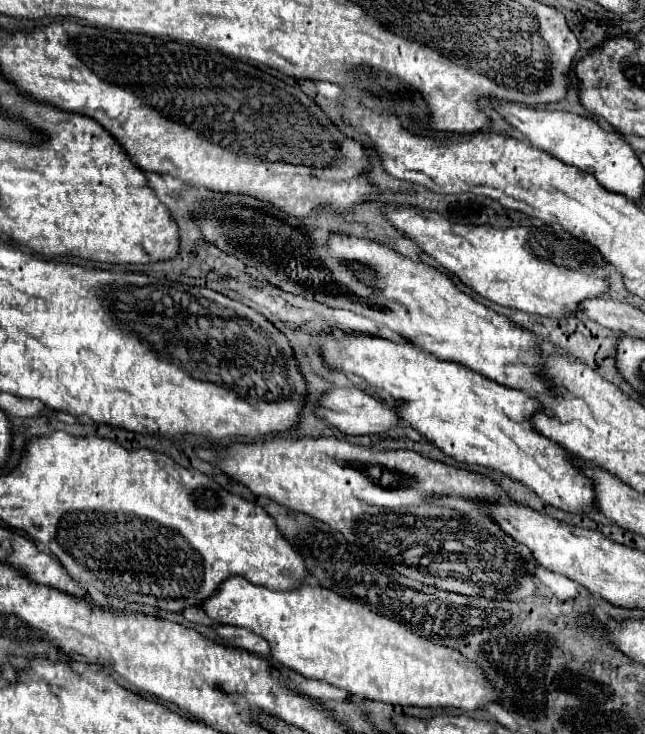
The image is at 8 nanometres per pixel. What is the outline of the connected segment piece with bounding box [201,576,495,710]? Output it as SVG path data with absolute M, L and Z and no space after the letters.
M229 576L221 582L213 596L201 604L207 616L213 622L239 626L263 636L271 646L271 656L283 666L303 674L305 678L325 680L337 688L347 690L351 696L365 700L381 700L387 704L401 706L425 706L425 708L461 708L477 710L487 702L495 700L495 690L483 674L479 674L473 662L467 662L459 652L433 644L425 638L419 638L403 624L381 616L367 606L347 600L333 590L323 586L303 584L297 590L269 590L247 582L243 576Z

